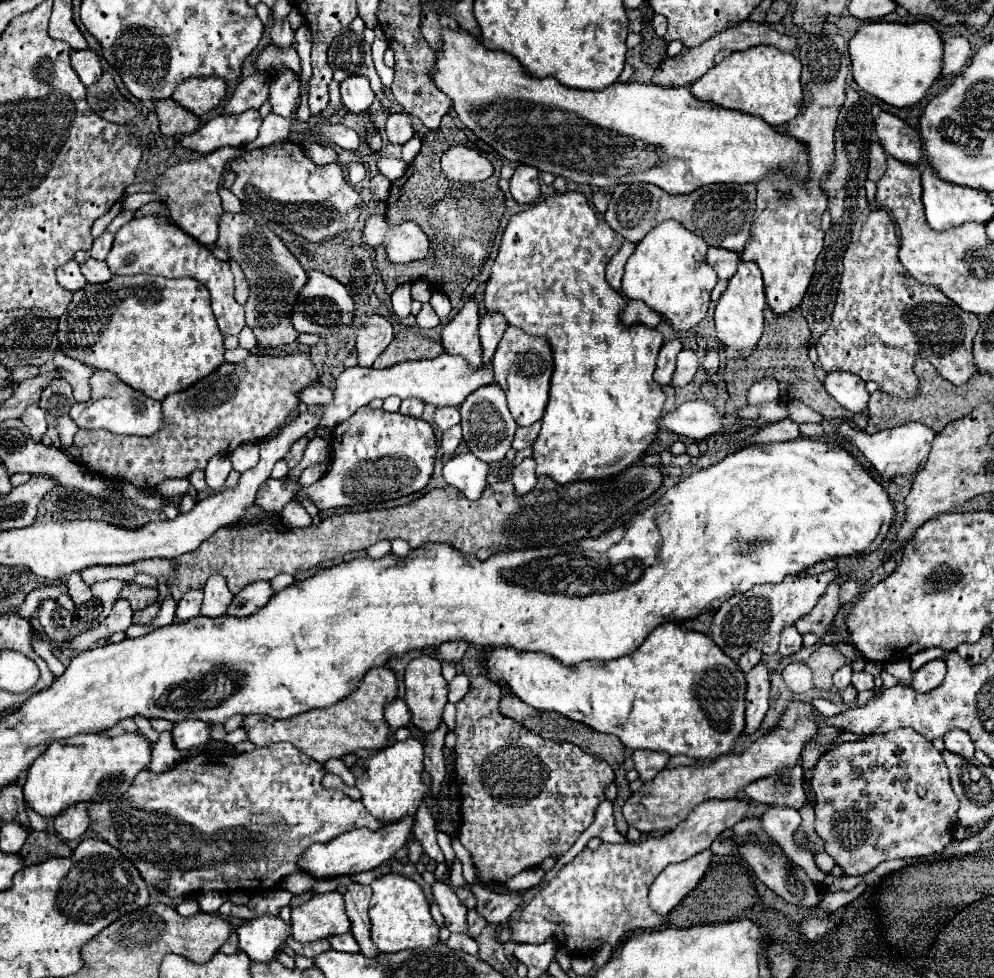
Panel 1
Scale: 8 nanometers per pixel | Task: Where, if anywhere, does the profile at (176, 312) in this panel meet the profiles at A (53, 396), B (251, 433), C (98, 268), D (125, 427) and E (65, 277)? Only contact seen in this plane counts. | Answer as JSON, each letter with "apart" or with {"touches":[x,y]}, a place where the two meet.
{"A":"apart","B":{"touches":[193,383]},"C":{"touches":[100,283]},"D":{"touches":[128,383]},"E":{"touches":[80,288]}}

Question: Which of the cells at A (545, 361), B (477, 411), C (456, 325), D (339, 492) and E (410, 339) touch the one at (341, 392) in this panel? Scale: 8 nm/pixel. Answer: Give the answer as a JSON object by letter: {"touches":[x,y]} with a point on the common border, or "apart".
{"A":{"touches":[492,372]},"B":{"touches":[474,391]},"C":{"touches":[464,359]},"D":{"touches":[350,416]},"E":{"touches":[407,361]}}

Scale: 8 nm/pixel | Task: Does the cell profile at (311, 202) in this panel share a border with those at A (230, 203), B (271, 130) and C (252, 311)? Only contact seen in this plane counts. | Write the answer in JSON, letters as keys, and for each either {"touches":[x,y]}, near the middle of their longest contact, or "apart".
{"A":{"touches":[236,197]},"B":{"touches":[268,144]},"C":{"touches":[256,216]}}

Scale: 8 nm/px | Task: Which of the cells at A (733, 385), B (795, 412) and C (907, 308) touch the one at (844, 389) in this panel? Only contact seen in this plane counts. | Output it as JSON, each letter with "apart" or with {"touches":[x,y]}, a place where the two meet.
{"A":{"touches":[839,403]},"B":"apart","C":{"touches":[848,371]}}

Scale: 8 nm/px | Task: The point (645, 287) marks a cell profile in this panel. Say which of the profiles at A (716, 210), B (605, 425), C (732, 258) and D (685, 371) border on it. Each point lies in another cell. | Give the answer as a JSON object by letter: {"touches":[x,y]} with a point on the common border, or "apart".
{"A":{"touches":[679,224]},"B":{"touches":[623,294]},"C":{"touches":[710,264]},"D":"apart"}

